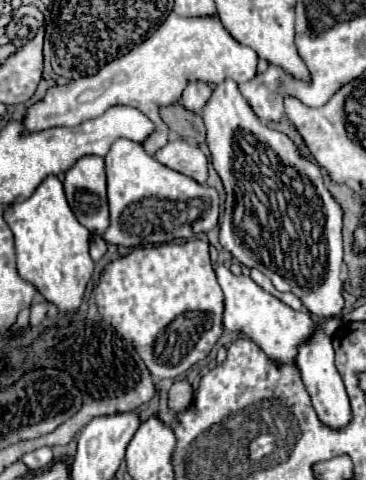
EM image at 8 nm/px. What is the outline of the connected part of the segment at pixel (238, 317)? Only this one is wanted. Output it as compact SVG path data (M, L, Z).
M224 265L216 267L216 277L224 291L224 315L222 315L224 329L248 335L268 357L272 357L278 363L294 363L296 347L304 343L318 327L324 327L328 335L334 335L342 325L338 319L328 319L326 323L314 323L308 313L290 309L286 303L282 303L274 295L258 287L248 275L232 275L230 269L226 269Z

